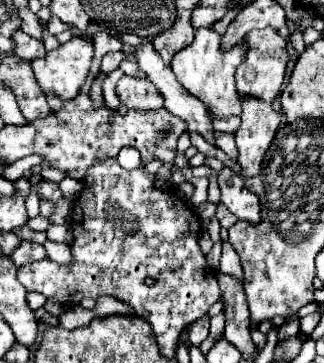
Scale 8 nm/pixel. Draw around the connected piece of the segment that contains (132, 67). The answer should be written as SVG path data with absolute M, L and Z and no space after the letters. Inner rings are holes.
M124 59L124 61L120 63L120 69L122 69L126 75L132 75L132 77L136 77L136 79L142 79L142 77L144 77L144 73L138 69L138 63L136 63L134 59Z

